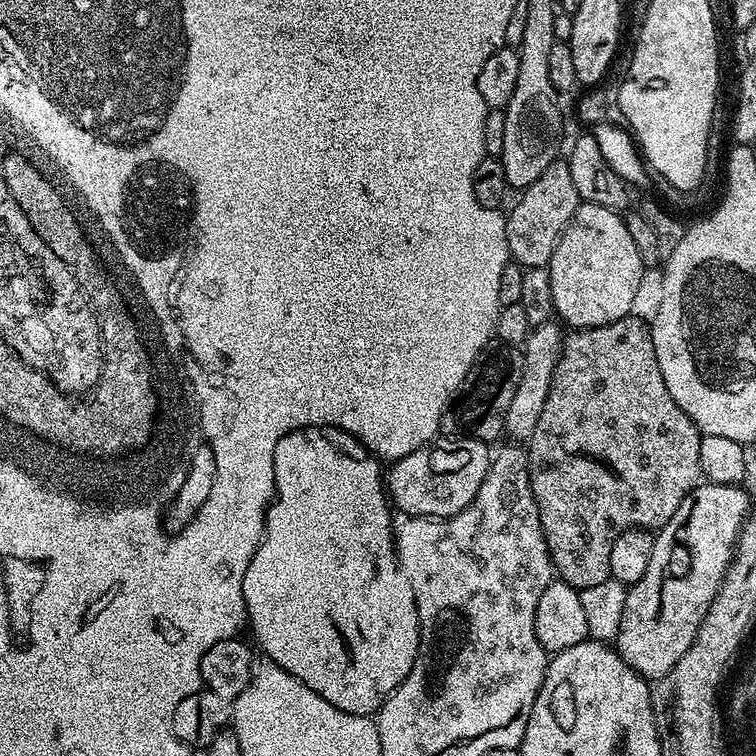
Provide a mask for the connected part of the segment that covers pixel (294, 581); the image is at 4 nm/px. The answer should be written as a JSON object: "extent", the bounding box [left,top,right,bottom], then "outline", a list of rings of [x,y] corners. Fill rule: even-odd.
{"extent":[244,426,420,716],"outline":[[[331,426],[298,428],[294,432],[283,433],[277,440],[280,441],[274,444],[272,454],[276,490],[270,501],[270,518],[264,521],[264,535],[244,575],[244,603],[247,619],[250,624],[252,620],[252,632],[256,635],[257,642],[264,647],[264,652],[268,655],[265,657],[271,663],[301,680],[307,688],[314,690],[338,710],[352,712],[355,716],[379,713],[381,704],[410,674],[416,661],[416,651],[420,649],[420,619],[416,613],[416,599],[410,582],[404,577],[396,559],[392,516],[388,512],[380,512],[375,516],[374,513],[364,509],[364,500],[385,499],[386,484],[382,479],[382,468],[380,472],[381,461],[373,458],[356,437]],[[375,520],[380,523],[380,569],[376,569],[376,536],[372,533],[372,523]]]}

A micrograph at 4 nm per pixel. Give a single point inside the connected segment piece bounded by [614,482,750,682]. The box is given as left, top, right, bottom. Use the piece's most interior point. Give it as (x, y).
(662, 612)

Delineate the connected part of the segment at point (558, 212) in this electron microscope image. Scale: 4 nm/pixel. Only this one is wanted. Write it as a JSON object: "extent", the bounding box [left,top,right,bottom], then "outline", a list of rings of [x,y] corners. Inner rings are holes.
{"extent":[506,158,582,269],"outline":[[[560,158],[553,160],[550,167],[548,167],[531,186],[523,189],[523,191],[519,193],[519,196],[520,201],[513,206],[512,213],[507,213],[506,216],[508,251],[511,259],[525,269],[543,269],[548,261],[552,259],[552,255],[556,249],[556,242],[559,240],[561,232],[563,232],[564,227],[572,221],[572,216],[575,214],[577,208],[580,207],[582,201],[579,194],[574,190],[574,178],[570,178],[570,170],[568,169],[567,163]]]}

